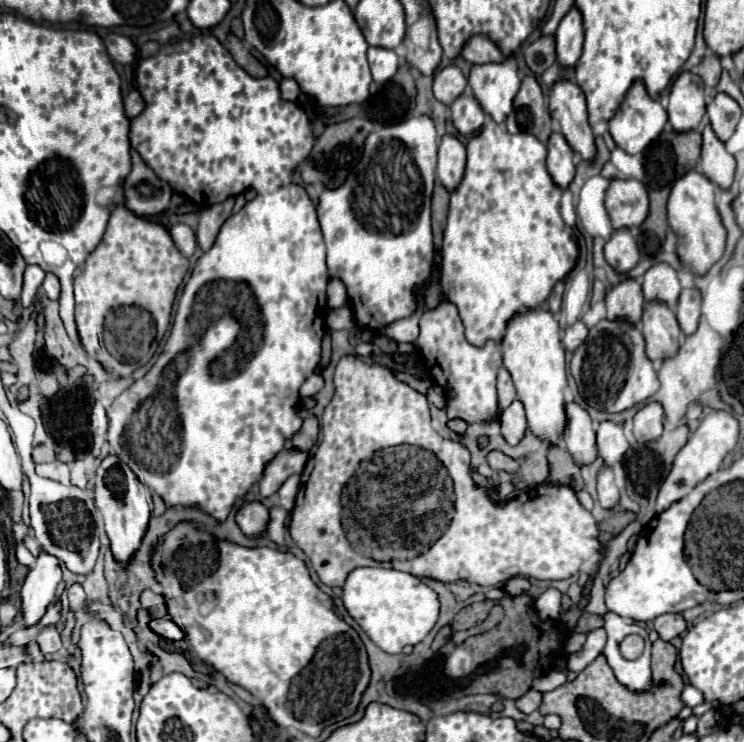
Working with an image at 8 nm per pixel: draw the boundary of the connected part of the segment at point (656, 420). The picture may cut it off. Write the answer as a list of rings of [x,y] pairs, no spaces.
[[[648,403],[642,407],[634,417],[634,439],[638,443],[656,441],[662,435],[662,421],[664,421],[664,409],[660,403]]]

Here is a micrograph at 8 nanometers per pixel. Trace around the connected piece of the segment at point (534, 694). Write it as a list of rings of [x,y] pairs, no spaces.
[[[530,689],[526,695],[522,695],[520,699],[516,699],[516,707],[522,711],[522,713],[532,713],[540,707],[542,703],[542,693],[536,691],[536,689]]]

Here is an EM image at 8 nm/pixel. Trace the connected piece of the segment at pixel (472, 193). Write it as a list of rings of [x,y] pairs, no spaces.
[[[486,121],[478,137],[468,139],[468,163],[460,187],[450,195],[450,213],[444,229],[440,285],[450,303],[458,307],[466,327],[466,339],[484,347],[488,341],[502,341],[514,315],[540,309],[552,287],[576,265],[578,245],[560,215],[562,189],[552,183],[546,169],[546,145],[528,133],[510,135],[506,125]]]

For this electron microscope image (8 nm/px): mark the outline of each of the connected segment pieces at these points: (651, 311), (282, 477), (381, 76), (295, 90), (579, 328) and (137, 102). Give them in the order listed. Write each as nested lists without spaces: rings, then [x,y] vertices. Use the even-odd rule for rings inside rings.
[[[648,303],[642,315],[642,335],[646,339],[646,355],[650,361],[674,357],[680,349],[680,325],[672,309],[664,303]]]
[[[298,449],[280,453],[280,457],[276,457],[276,461],[272,461],[272,465],[268,465],[268,469],[264,471],[264,477],[260,481],[260,495],[270,497],[272,493],[276,493],[290,475],[302,473],[306,461],[308,455]]]
[[[370,47],[368,49],[368,63],[372,69],[372,77],[378,85],[384,85],[390,81],[398,71],[398,55],[392,49],[384,47]]]
[[[282,79],[282,83],[280,83],[280,95],[286,101],[296,101],[296,97],[300,95],[300,87],[292,79]]]
[[[576,321],[574,325],[570,325],[566,331],[564,331],[564,337],[562,337],[562,343],[566,349],[570,351],[576,351],[588,337],[588,327],[582,323],[582,321]]]
[[[132,91],[126,99],[124,99],[124,109],[126,109],[126,115],[132,119],[132,117],[136,117],[136,115],[140,115],[142,111],[144,111],[144,107],[146,107],[146,103],[144,103],[144,99],[142,99],[142,95],[138,93],[138,91]]]

